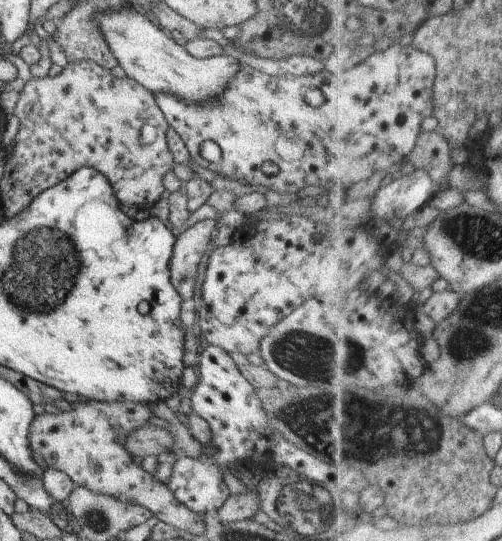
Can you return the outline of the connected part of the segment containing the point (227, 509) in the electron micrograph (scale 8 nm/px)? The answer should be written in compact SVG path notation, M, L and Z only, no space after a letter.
M252 488L243 494L230 494L224 505L215 513L220 523L227 524L252 519L258 509L258 492Z

